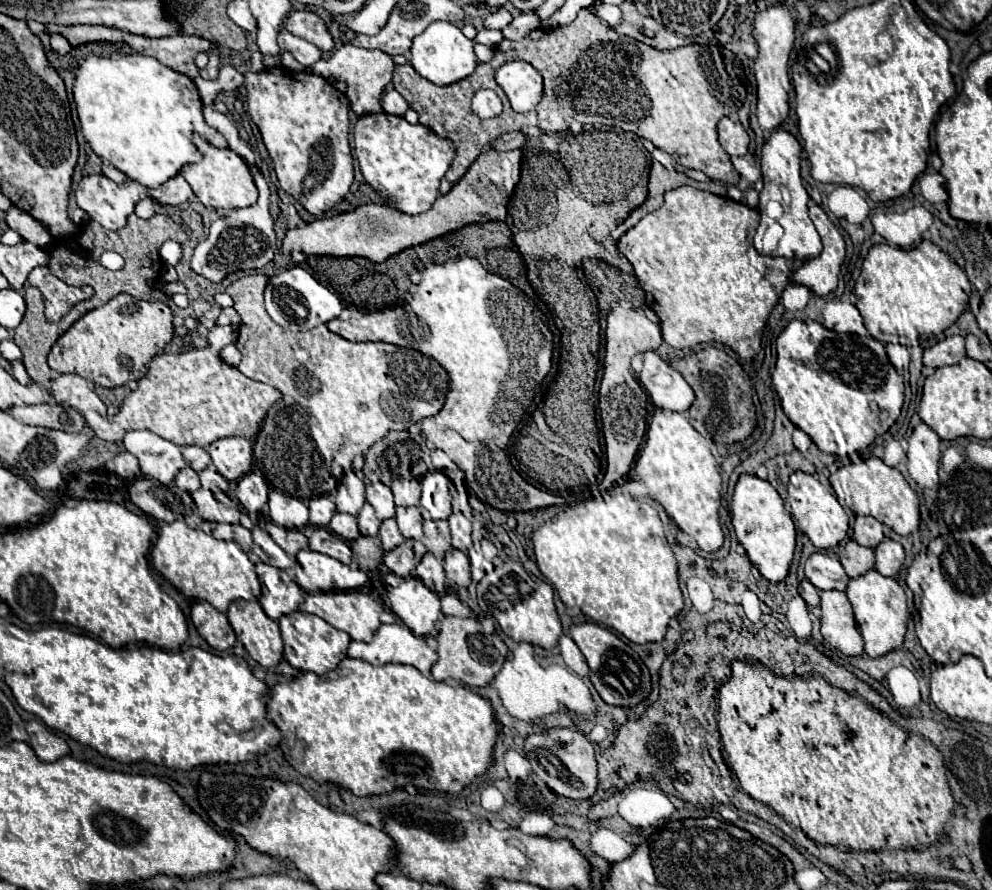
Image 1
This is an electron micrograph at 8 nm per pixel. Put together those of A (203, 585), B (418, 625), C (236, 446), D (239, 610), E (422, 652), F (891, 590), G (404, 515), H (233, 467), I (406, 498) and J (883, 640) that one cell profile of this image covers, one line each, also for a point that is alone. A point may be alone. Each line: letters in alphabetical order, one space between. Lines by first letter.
A
B
C H
D
E
F J
G
I

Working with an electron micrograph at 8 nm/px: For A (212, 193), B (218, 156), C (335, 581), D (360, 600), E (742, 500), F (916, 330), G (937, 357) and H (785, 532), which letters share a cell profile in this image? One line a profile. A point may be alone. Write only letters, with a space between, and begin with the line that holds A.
A B
C
D
E H
F
G

